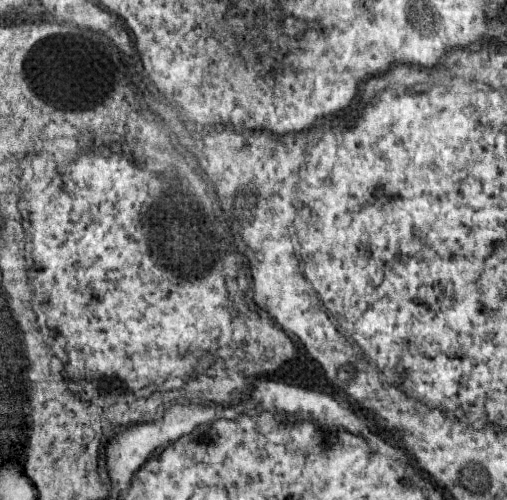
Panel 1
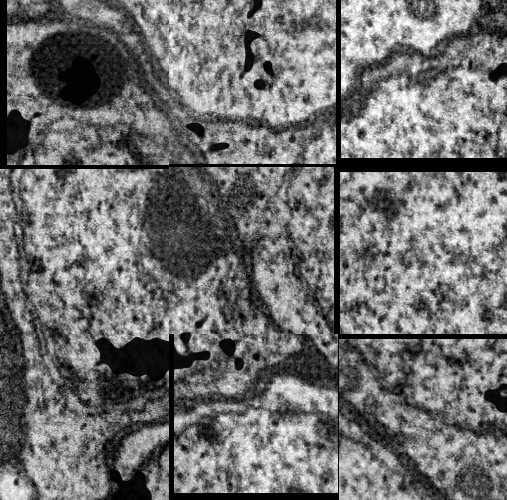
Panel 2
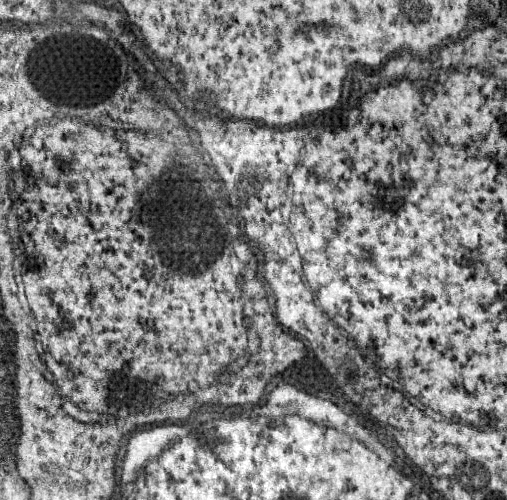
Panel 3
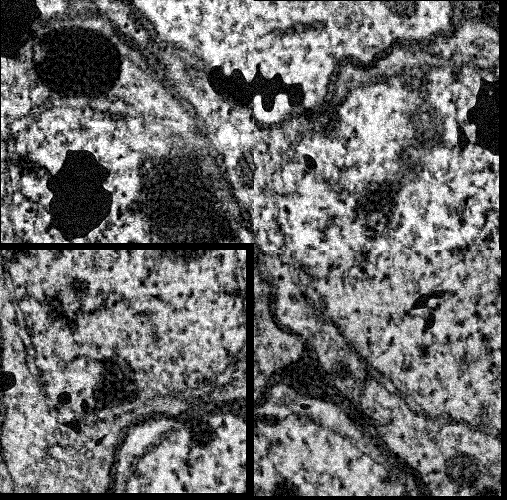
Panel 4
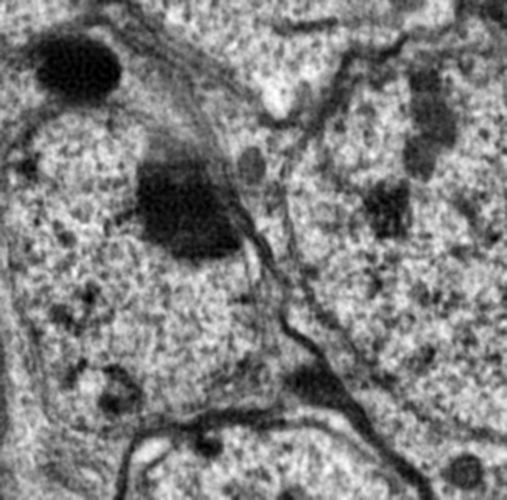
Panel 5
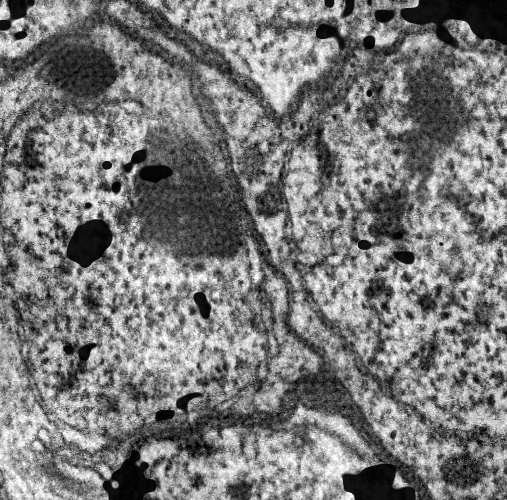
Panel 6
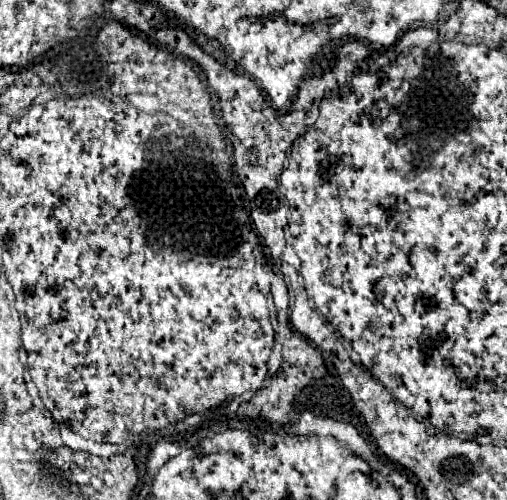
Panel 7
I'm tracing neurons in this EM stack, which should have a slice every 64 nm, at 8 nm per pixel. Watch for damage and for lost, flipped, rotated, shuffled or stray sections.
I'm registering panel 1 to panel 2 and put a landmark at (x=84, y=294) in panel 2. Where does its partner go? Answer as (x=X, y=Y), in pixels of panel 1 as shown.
(x=84, y=292)

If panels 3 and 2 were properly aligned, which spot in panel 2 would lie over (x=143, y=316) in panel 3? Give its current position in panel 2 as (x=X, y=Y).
(x=143, y=318)

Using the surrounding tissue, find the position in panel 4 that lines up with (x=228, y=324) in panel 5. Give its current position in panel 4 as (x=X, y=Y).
(x=220, y=316)

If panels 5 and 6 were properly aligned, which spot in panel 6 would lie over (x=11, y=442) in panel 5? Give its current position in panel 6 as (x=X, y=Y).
(x=11, y=442)

